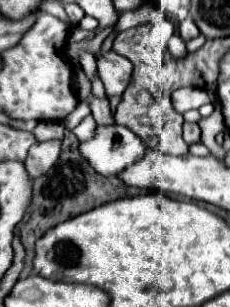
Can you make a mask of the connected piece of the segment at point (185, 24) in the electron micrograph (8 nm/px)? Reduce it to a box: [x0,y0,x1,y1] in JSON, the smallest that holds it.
[177,17,199,41]

